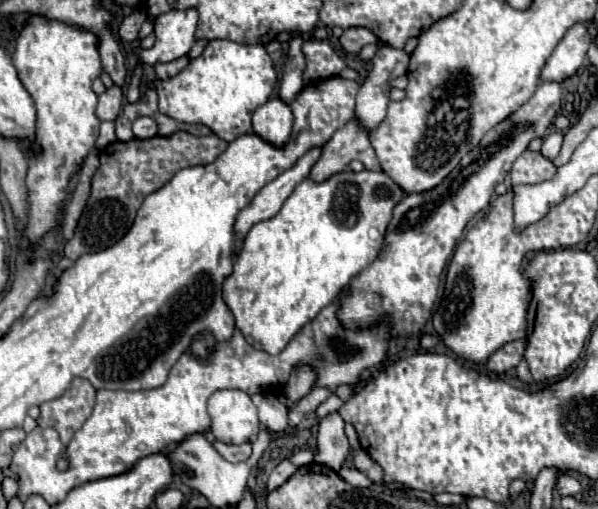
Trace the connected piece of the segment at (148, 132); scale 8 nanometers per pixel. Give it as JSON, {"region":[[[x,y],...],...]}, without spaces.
{"region":[[[138,117],[132,125],[132,133],[138,139],[150,139],[154,135],[158,135],[158,127],[156,121],[152,121],[152,117]]]}

